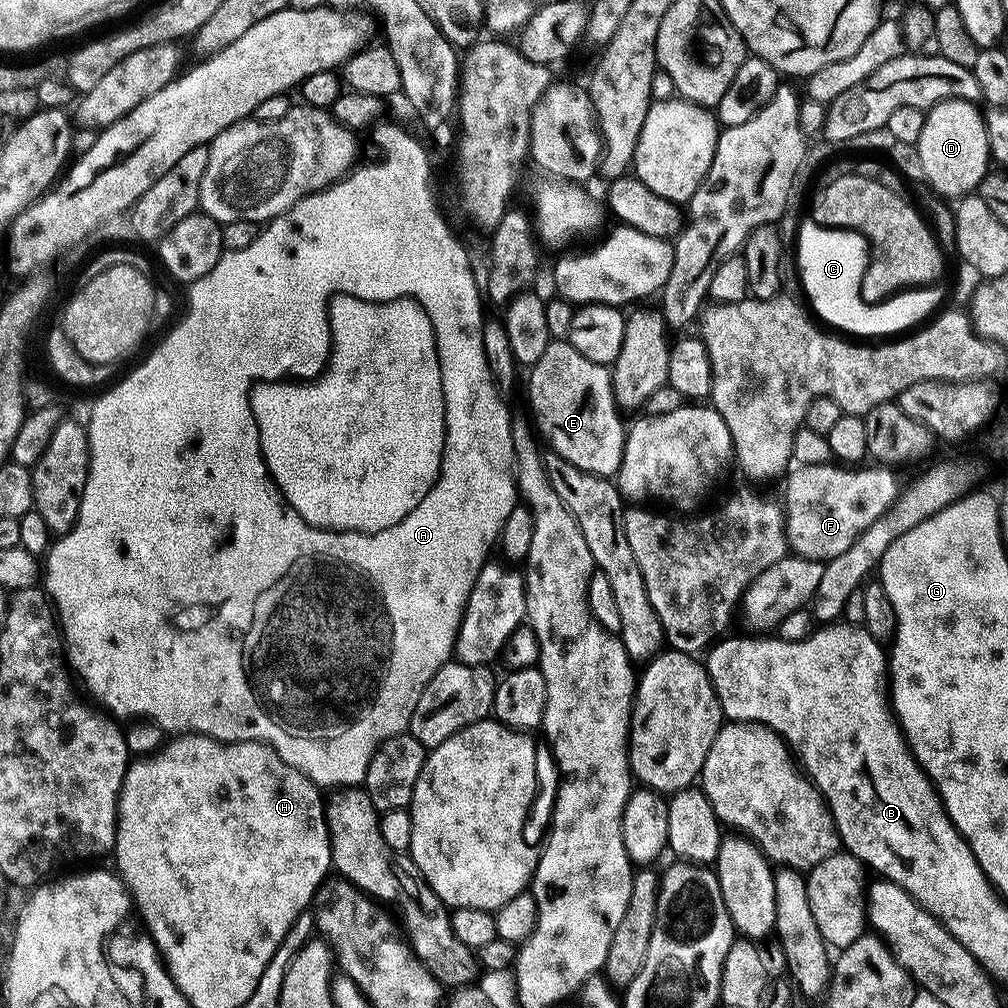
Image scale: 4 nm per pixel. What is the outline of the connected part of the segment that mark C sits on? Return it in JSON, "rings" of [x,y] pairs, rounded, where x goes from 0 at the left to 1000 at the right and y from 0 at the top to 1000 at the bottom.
{"rings":[[[807,218],[795,221],[790,256],[807,311],[818,322],[849,335],[883,335],[904,328],[920,318],[938,296],[938,291],[932,290],[898,291],[881,295],[877,306],[857,306],[849,298],[849,282],[853,281],[853,266],[857,265],[857,240],[851,234],[837,234],[834,227],[819,226]]]}

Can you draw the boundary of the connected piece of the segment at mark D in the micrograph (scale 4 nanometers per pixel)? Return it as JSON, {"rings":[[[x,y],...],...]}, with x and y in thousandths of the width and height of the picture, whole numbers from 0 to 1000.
{"rings":[[[934,99],[926,107],[920,108],[915,125],[915,137],[909,143],[914,154],[917,170],[916,178],[926,187],[933,196],[951,196],[967,191],[972,185],[972,178],[982,170],[982,152],[980,150],[980,124],[977,112],[968,108],[962,99]]]}

